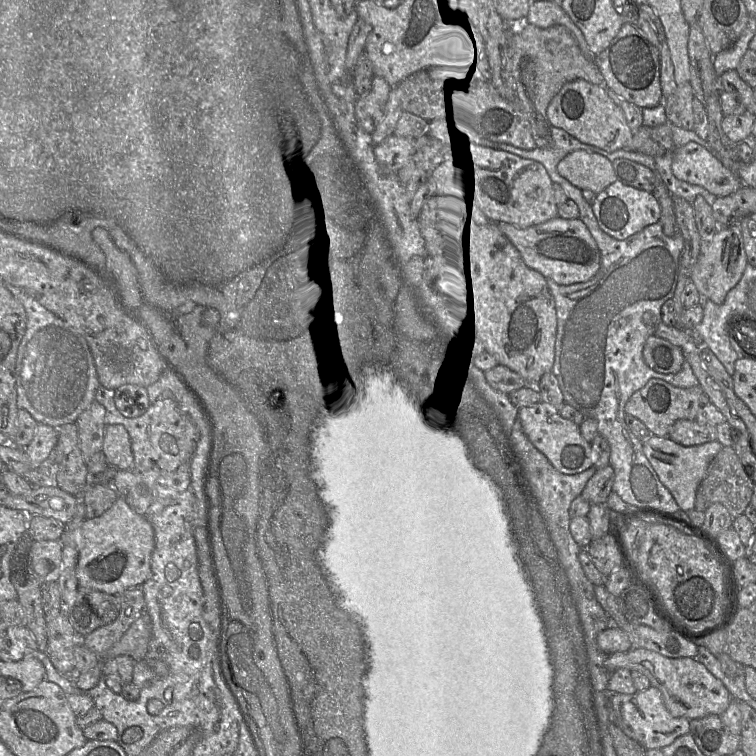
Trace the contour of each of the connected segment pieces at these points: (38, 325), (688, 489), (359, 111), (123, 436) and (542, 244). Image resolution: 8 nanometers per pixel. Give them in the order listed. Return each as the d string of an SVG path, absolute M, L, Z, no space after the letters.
M11 285L6 286L23 305L27 316L27 327L18 347L15 367L18 408L28 411L38 424L46 424L56 429L76 422L79 415L95 400L96 392L101 386L87 341L73 327L44 308L26 292Z
M652 435L643 441L643 451L662 484L669 490L681 512L695 509L696 491L715 455L723 448L717 440L695 446L680 445L668 436Z
M374 76L370 91L357 98L355 117L363 130L372 135L384 118L384 109L391 92L390 84L380 76Z
M123 425L106 426L102 451L109 466L114 466L117 469L129 469L133 464L131 439Z
M557 216L527 228L499 222L498 227L517 248L529 268L540 272L546 279L552 279L560 285L586 282L600 268L600 251L587 226L580 218L564 219Z

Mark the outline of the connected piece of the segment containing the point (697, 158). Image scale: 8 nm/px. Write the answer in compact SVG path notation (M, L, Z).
M696 142L675 148L672 172L677 179L701 186L716 197L729 196L742 187L733 171L726 168L711 150Z

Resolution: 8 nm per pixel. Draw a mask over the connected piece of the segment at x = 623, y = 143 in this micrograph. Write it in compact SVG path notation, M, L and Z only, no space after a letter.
M583 79L570 81L562 86L548 105L547 117L552 127L563 129L583 144L606 152L626 148L634 135L622 110L608 96L606 88Z

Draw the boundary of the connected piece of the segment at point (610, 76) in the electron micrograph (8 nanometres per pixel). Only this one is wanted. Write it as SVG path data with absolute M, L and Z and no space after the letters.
M625 23L611 44L595 56L606 86L620 98L642 108L653 108L663 102L660 84L660 54L644 33Z

